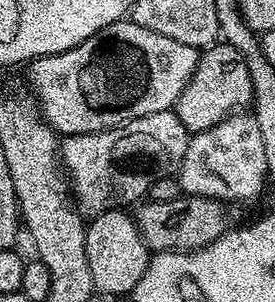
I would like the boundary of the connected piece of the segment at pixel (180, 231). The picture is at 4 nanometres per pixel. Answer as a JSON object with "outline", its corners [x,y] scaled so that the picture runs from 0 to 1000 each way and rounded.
{"outline":[[[673,642],[604,669],[516,666],[491,695],[491,732],[545,831],[720,828],[811,781],[836,758],[836,685],[778,656]]]}

